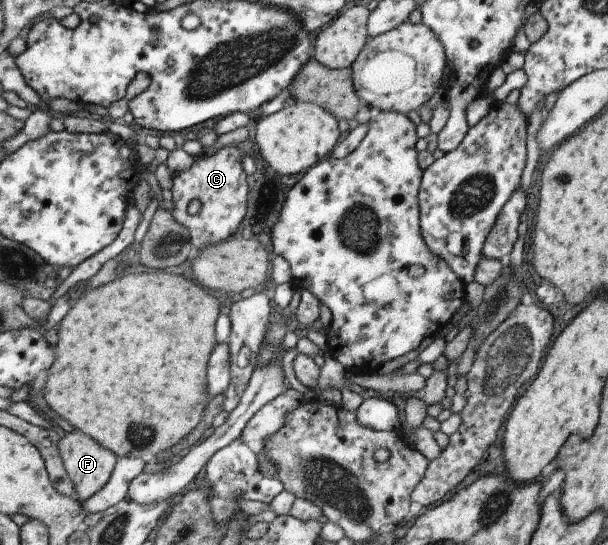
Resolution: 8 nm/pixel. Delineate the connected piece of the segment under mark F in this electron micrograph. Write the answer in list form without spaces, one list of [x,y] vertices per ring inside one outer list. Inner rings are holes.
[[[73,429],[72,432],[64,432],[63,436],[58,438],[56,449],[67,476],[74,484],[74,493],[79,502],[102,488],[108,481],[118,459],[111,451],[99,446],[98,442],[77,429]]]

